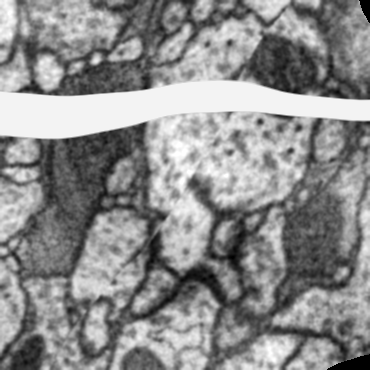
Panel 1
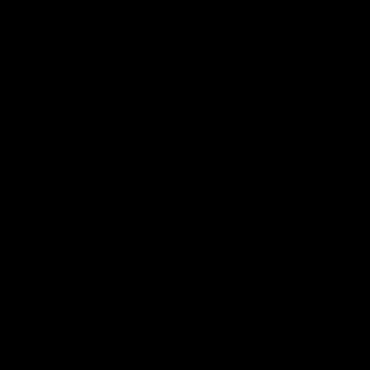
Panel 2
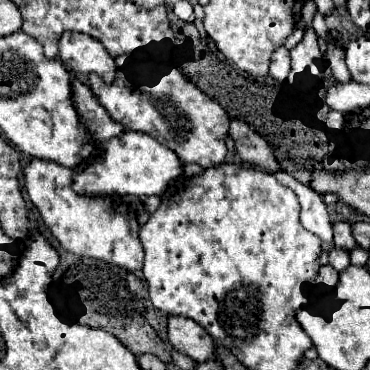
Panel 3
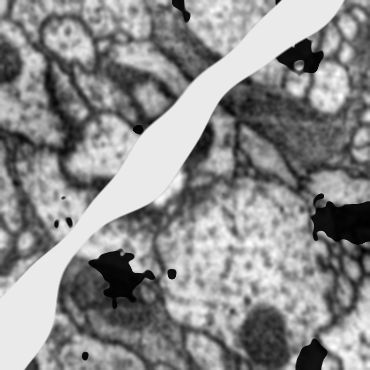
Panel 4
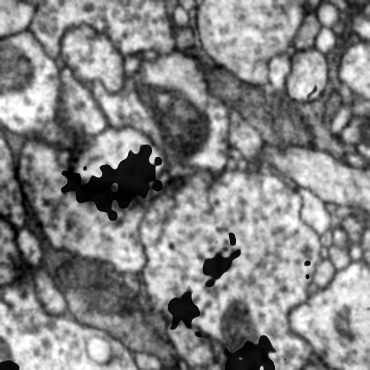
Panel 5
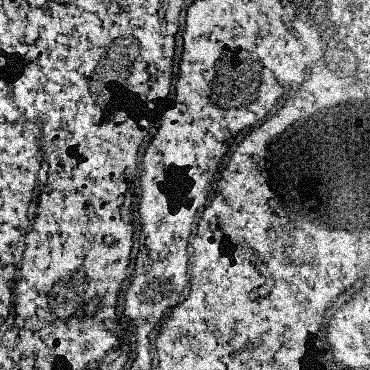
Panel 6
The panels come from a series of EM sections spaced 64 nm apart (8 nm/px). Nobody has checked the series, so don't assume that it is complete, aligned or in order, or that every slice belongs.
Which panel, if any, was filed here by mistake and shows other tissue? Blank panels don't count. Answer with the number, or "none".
6

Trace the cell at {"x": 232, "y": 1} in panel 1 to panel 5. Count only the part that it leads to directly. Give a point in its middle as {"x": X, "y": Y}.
{"x": 326, "y": 272}

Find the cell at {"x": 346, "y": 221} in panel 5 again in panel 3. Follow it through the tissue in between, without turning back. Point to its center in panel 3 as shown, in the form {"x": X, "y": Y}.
{"x": 366, "y": 234}

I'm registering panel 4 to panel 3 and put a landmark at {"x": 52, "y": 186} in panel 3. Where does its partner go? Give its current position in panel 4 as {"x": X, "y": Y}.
{"x": 46, "y": 182}

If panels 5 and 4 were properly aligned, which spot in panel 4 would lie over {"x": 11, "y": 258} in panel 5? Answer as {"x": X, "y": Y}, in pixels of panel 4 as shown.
{"x": 5, "y": 253}

